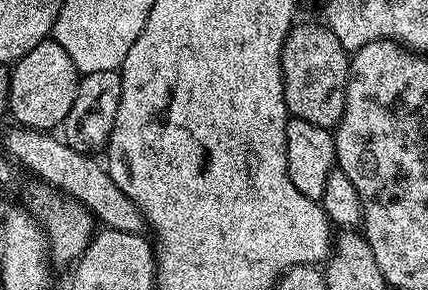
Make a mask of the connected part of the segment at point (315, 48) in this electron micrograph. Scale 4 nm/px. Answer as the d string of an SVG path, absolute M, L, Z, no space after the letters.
M301 23L291 28L282 50L282 74L285 77L285 105L291 118L308 121L327 129L337 126L342 119L343 106L346 104L346 87L350 78L350 53L346 51L336 37L336 33L326 28L325 24Z

